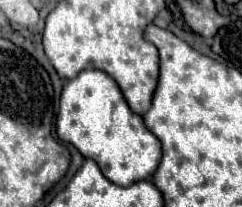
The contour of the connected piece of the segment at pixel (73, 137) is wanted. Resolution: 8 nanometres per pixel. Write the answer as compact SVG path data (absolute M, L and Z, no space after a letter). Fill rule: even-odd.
M86 69L64 85L56 135L60 141L74 145L82 157L94 159L102 175L122 187L150 179L162 157L160 141L146 129L142 117L130 111L116 81L98 69Z

